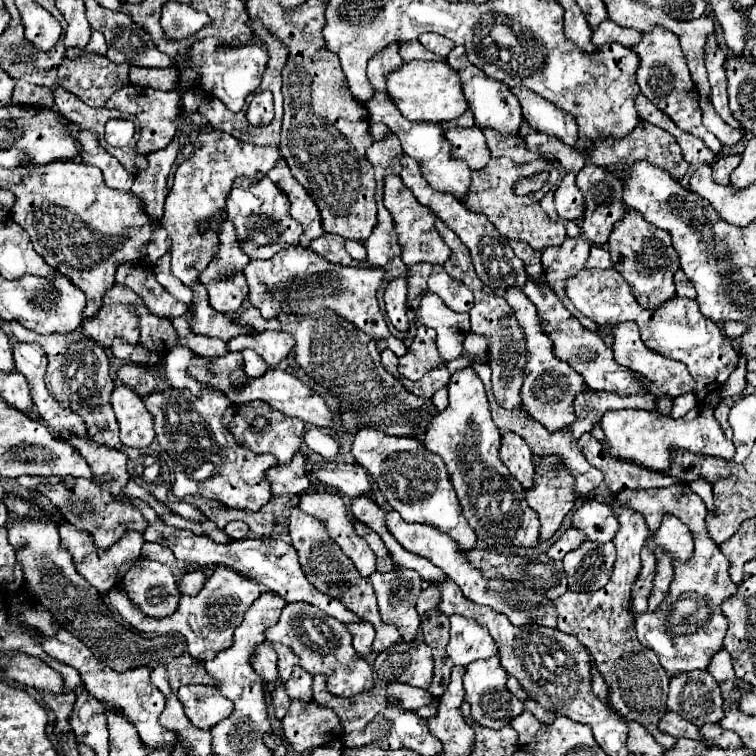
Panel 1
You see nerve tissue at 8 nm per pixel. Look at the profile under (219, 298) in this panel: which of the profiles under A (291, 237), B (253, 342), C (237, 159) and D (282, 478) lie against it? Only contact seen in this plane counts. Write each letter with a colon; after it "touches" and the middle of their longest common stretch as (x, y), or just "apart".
A: touches (237, 238)
B: apart
C: touches (217, 249)
D: apart

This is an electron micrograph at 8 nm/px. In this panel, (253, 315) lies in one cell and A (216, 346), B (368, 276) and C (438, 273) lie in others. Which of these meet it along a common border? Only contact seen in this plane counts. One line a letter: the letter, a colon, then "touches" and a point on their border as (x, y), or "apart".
A: apart
B: touches (262, 315)
C: apart

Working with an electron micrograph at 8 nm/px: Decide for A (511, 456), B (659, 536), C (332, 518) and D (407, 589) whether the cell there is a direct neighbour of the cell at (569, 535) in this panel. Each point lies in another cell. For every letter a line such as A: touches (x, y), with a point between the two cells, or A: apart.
A: apart
B: apart
C: apart
D: apart

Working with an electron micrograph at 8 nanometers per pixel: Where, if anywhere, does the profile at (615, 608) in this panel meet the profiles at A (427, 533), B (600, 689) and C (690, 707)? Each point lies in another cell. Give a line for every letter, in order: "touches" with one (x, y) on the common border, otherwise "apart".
A: touches (556, 613)
B: touches (603, 680)
C: touches (668, 693)

